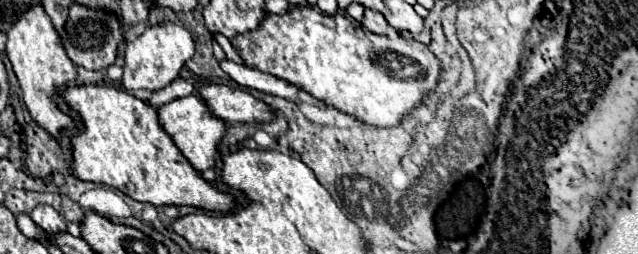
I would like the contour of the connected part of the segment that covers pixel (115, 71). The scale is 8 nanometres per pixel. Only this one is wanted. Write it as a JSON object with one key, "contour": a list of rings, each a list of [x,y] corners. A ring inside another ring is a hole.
{"contour":[[[122,45],[122,47],[120,47],[119,49],[119,54],[118,54],[118,59],[117,61],[111,65],[110,67],[108,67],[106,69],[107,71],[107,75],[109,76],[109,78],[111,78],[112,80],[120,80],[123,76],[123,68],[125,65],[124,62],[124,46]]]}

